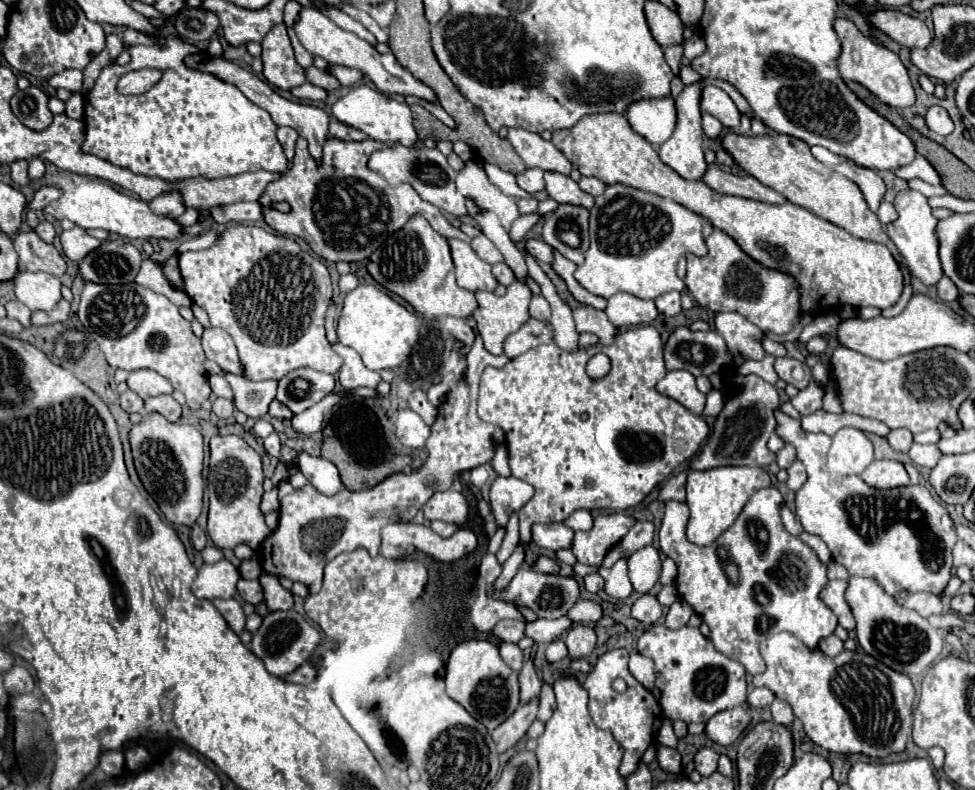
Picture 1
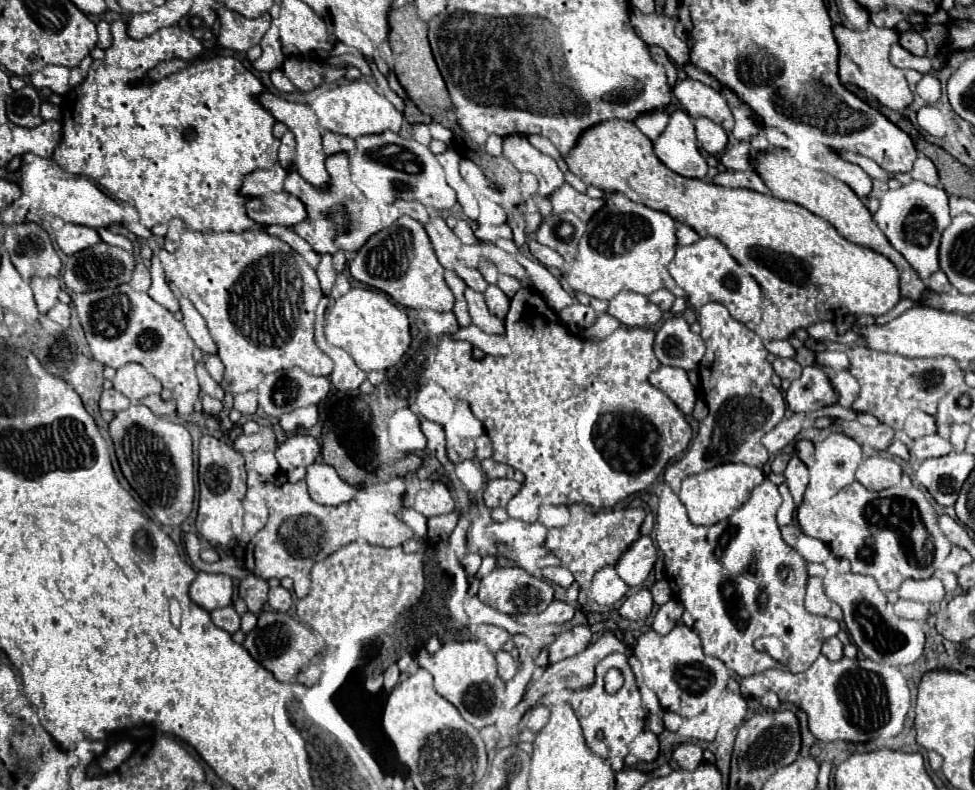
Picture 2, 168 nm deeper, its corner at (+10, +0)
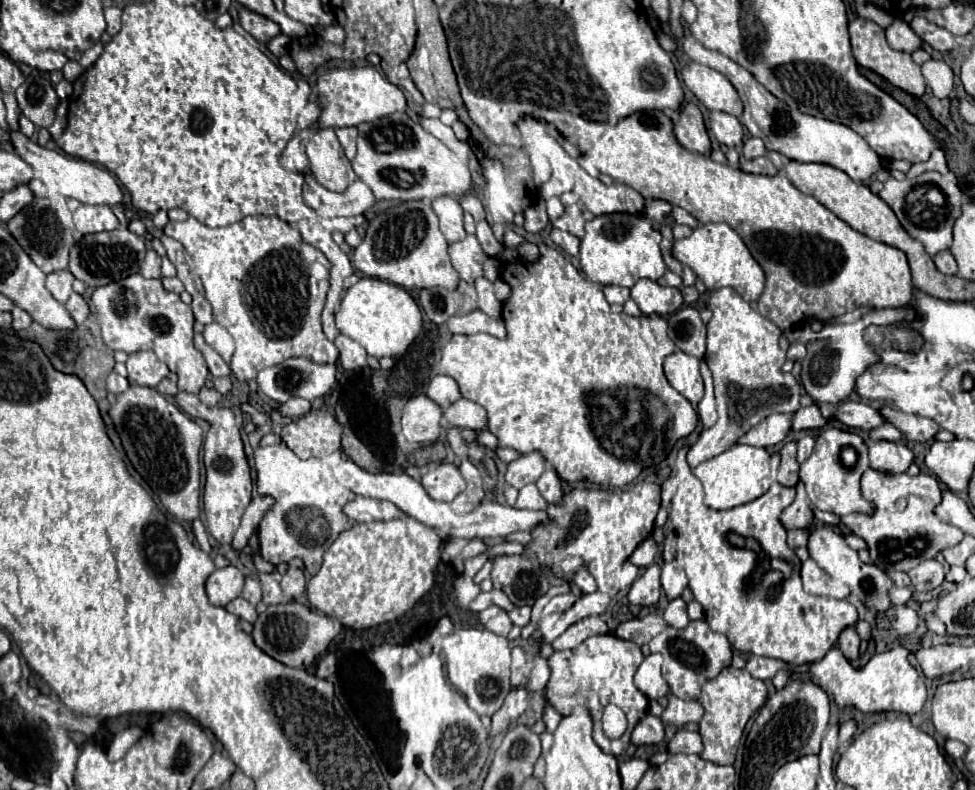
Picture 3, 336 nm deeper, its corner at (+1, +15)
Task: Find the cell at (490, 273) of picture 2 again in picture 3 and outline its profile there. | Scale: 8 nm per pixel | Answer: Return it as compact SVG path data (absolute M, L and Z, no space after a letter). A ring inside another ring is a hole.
M481 220L481 222L477 224L475 236L477 236L477 240L479 240L479 244L481 244L481 248L483 248L483 252L485 252L487 256L497 256L499 252L503 252L501 242L493 236L491 226L489 226L485 220Z

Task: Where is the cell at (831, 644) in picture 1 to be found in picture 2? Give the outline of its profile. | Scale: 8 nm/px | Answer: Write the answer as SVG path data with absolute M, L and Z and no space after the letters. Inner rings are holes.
M830 637L822 645L822 655L828 657L830 661L838 661L838 659L842 659L842 649L844 649L844 645L840 643L840 639L838 637Z

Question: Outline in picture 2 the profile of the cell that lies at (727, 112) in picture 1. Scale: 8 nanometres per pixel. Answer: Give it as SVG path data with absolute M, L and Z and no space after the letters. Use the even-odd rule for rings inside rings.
M682 79L672 93L682 103L688 115L708 117L714 123L722 125L726 131L732 131L734 117L730 105L726 103L726 97L720 91L694 79Z

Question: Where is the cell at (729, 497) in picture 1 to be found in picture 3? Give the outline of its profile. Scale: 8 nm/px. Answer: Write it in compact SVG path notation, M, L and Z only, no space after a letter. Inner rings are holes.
M737 444L719 456L701 462L693 474L701 480L705 490L705 504L713 510L729 510L739 504L751 502L765 494L771 486L771 472L769 472L769 452L765 448L751 448L749 444Z

